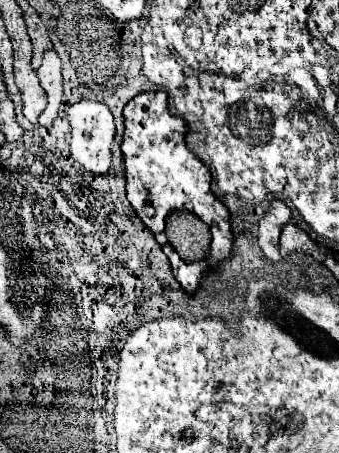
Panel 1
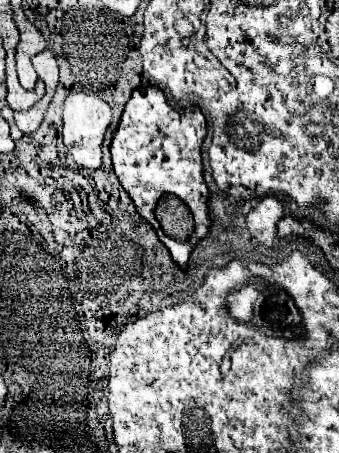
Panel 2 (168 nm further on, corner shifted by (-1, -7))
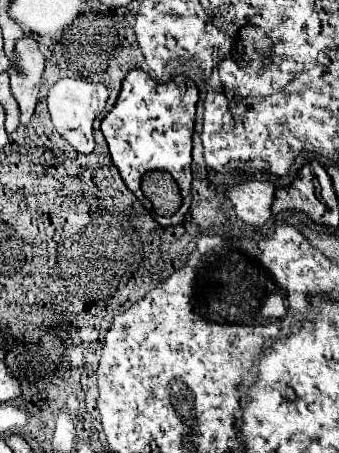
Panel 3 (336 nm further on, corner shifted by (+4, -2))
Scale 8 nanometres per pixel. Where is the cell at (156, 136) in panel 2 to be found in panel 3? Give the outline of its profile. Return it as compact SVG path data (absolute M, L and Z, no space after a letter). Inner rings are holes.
M133 69L123 81L123 89L115 107L105 115L101 131L107 139L113 165L119 169L121 179L133 191L133 195L147 207L147 197L141 191L141 179L147 171L167 171L173 175L181 189L183 205L171 217L153 215L161 227L175 227L185 221L191 207L191 137L195 125L195 105L199 99L197 85L187 77L173 77L171 83L161 85L153 81L145 71Z

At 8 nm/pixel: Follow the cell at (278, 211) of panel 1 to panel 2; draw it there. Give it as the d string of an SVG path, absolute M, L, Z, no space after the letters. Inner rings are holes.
M264 196L246 216L246 226L256 240L272 246L276 238L276 224L284 216L284 208L276 196Z

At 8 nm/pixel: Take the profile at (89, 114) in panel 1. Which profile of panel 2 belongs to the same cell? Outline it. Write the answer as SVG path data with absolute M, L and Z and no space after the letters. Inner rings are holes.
M70 92L64 100L62 116L64 116L64 144L70 150L74 162L78 166L90 168L90 170L100 168L100 164L102 164L102 140L104 140L106 128L108 128L110 118L112 118L110 106L94 94Z

